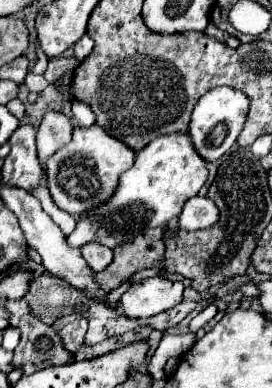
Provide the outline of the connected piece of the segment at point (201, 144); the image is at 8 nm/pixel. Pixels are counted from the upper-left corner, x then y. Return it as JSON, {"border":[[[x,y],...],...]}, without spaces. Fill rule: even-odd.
{"border":[[[220,86],[220,88],[212,88],[210,92],[206,92],[194,112],[192,112],[192,122],[190,122],[190,136],[192,142],[196,144],[196,150],[200,152],[200,156],[204,156],[204,160],[212,162],[218,160],[222,154],[226,154],[232,144],[238,140],[246,118],[248,118],[248,110],[250,110],[250,100],[244,92],[236,90],[236,88],[228,88],[228,86]]]}

